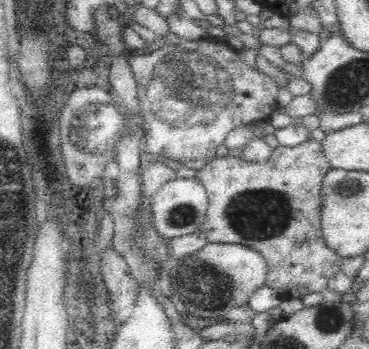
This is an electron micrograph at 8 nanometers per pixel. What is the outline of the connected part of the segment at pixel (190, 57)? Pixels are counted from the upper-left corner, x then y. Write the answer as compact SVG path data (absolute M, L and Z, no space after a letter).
M206 39L193 40L193 41L181 41L179 44L174 46L163 45L161 49L151 51L150 53L144 52L131 52L129 59L129 66L131 66L131 72L135 76L138 85L138 95L137 98L142 106L143 116L144 116L144 136L147 139L146 144L146 154L150 158L157 158L159 160L167 160L174 164L175 166L184 166L189 169L201 170L208 161L216 158L215 149L224 143L226 135L233 131L237 126L242 126L243 124L253 124L255 121L259 121L270 117L270 115L276 111L279 107L278 104L278 93L281 90L273 78L259 72L254 66L248 65L240 56L239 51L234 50L225 43L217 43L217 41L207 41Z

